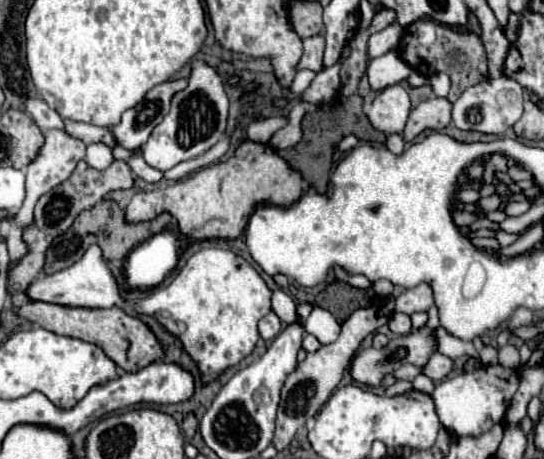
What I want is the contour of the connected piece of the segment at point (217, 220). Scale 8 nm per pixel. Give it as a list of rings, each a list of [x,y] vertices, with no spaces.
[[[247,140],[225,162],[193,172],[185,180],[179,180],[167,188],[137,192],[125,208],[125,222],[147,222],[153,220],[153,216],[169,212],[177,220],[179,232],[187,238],[233,240],[243,234],[247,218],[251,218],[251,210],[255,210],[259,202],[271,202],[271,206],[291,206],[291,202],[301,198],[303,190],[305,182],[301,174],[291,170],[269,144]]]

